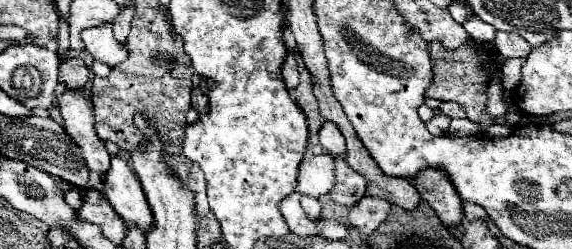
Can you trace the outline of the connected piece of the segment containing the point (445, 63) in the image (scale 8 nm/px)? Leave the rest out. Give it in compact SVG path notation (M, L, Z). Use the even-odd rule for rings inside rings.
M433 41L431 43L431 61L433 61L433 73L435 79L431 83L431 87L427 89L427 97L435 97L439 101L455 101L459 105L465 107L467 119L479 125L479 133L485 133L489 125L495 123L495 117L491 117L489 113L485 113L487 107L487 87L489 81L495 77L497 73L497 63L495 63L497 51L481 47L475 49L473 41L465 43L461 49L445 49L441 43Z

